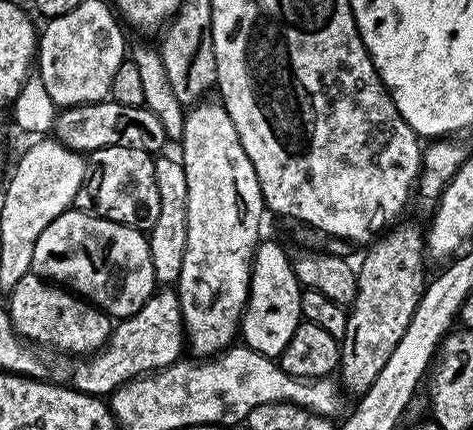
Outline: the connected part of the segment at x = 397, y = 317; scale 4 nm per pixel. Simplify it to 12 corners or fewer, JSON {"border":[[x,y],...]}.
{"border":[[403,224],[357,265],[337,370],[373,387],[425,288],[424,230]]}

